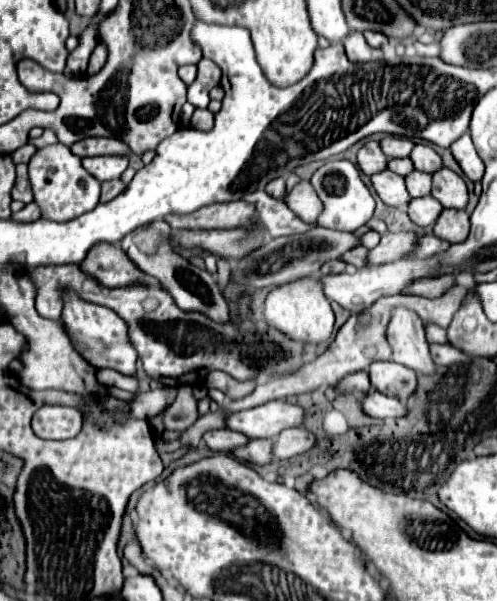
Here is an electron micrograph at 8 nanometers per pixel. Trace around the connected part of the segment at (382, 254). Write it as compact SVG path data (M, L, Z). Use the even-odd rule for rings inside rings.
M387 232L385 236L381 236L379 246L375 246L369 252L369 262L371 264L387 264L387 262L395 262L399 258L411 256L417 248L417 234L415 232L399 232L399 234L391 234Z

